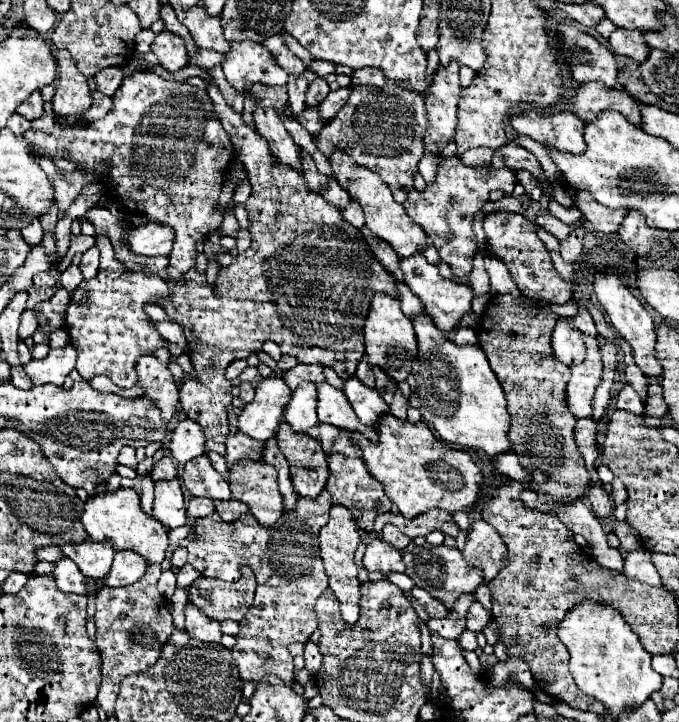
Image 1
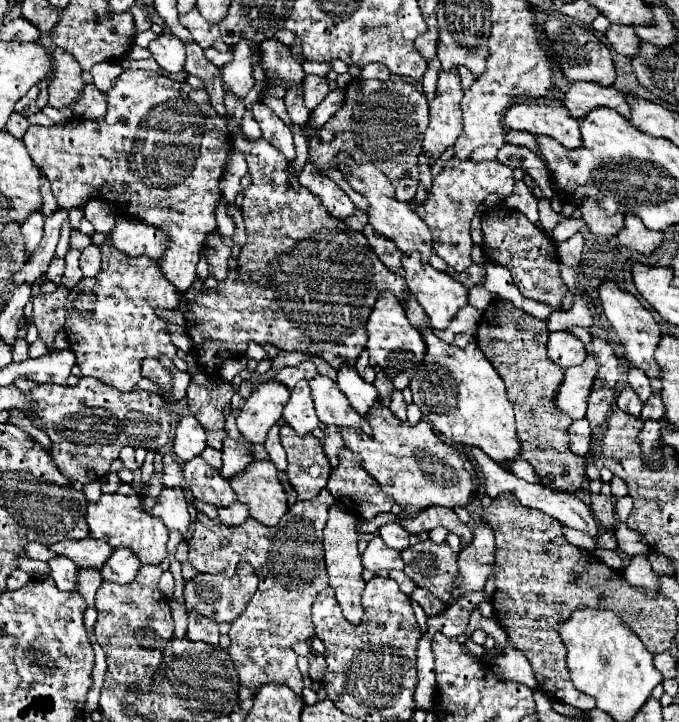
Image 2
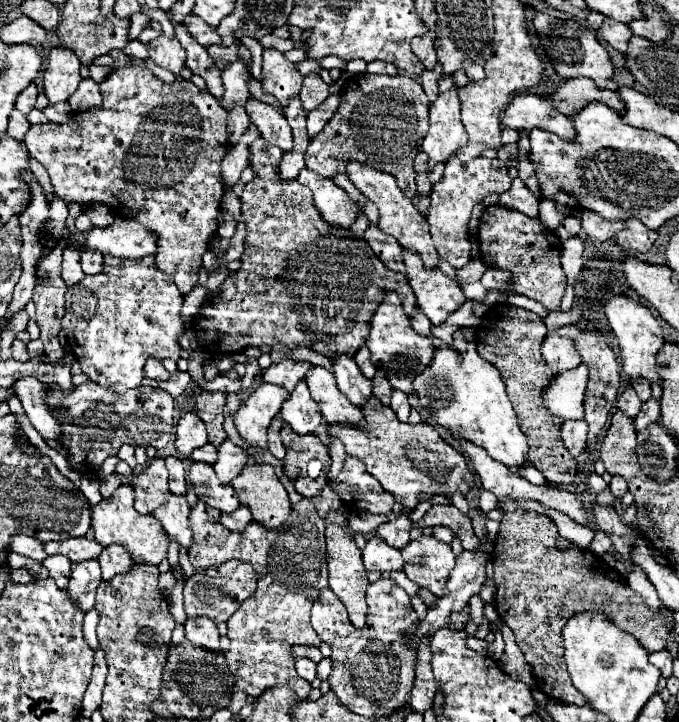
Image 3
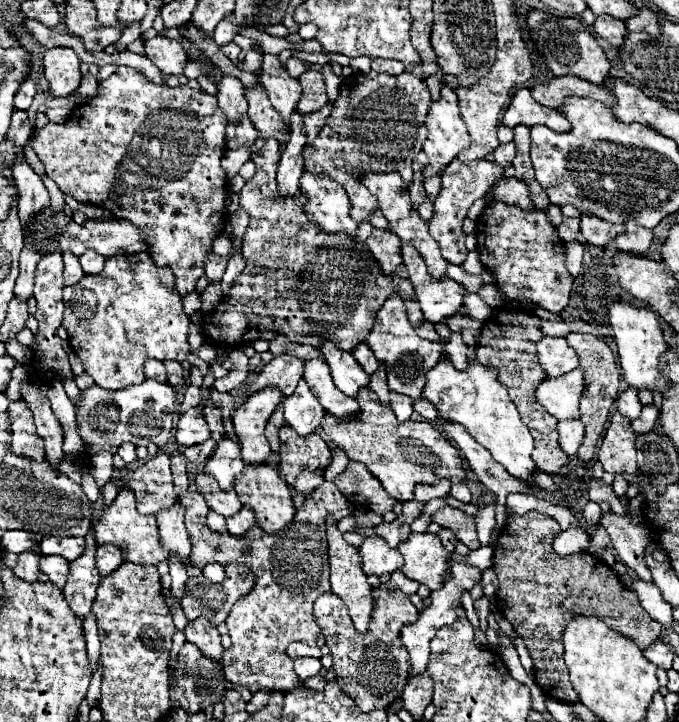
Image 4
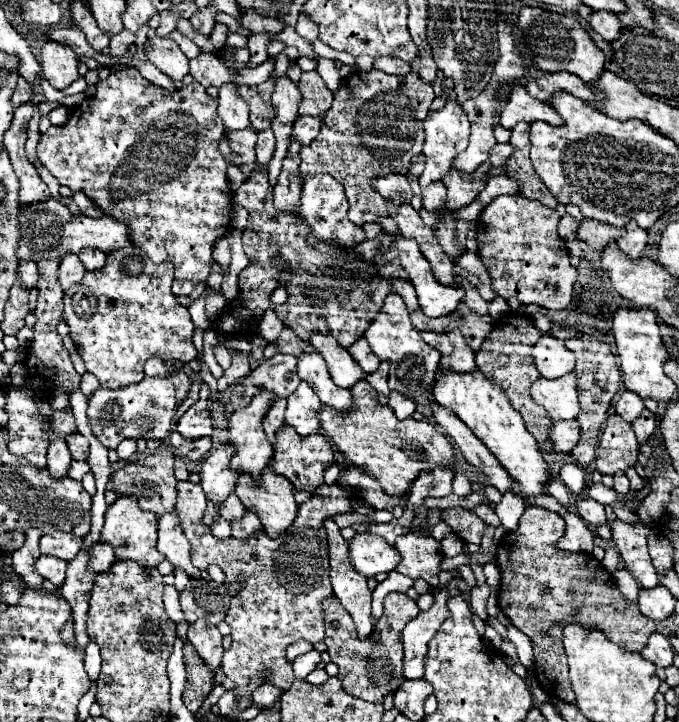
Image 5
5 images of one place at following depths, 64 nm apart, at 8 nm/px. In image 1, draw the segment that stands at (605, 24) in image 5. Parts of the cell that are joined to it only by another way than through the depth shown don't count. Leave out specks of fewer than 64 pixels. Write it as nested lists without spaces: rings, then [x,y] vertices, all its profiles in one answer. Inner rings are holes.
[[[616,28],[610,38],[608,38],[612,50],[616,54],[624,54],[628,58],[634,58],[636,62],[646,60],[648,56],[648,44],[642,38],[640,30],[624,30],[624,28]]]

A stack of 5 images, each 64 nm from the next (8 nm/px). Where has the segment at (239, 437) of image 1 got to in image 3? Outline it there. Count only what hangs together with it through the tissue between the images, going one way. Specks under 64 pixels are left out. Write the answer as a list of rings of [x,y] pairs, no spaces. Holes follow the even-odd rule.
[[[226,438],[218,446],[218,460],[216,464],[212,464],[212,468],[222,484],[230,484],[242,472],[246,462],[248,462],[248,454],[240,446],[236,446],[232,440]]]

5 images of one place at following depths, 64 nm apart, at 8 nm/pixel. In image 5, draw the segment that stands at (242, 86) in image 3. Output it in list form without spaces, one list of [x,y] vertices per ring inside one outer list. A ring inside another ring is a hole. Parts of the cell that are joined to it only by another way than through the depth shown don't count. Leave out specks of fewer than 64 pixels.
[[[224,84],[218,94],[218,116],[224,120],[226,132],[242,130],[250,124],[248,106],[236,94],[236,84]]]

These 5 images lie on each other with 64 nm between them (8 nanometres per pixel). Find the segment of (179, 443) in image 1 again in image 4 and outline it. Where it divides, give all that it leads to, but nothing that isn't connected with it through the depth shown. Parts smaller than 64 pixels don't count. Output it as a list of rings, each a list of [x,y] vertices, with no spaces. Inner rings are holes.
[[[194,406],[180,416],[178,428],[176,428],[176,440],[180,444],[192,446],[208,438],[210,438],[210,432],[208,432],[208,422],[202,416],[202,406]]]

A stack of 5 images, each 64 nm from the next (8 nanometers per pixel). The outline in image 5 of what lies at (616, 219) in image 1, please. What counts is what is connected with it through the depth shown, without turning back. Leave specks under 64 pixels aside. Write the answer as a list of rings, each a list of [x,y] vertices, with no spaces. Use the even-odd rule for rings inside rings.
[[[582,220],[578,226],[578,238],[594,250],[602,250],[608,242],[614,242],[622,236],[622,230],[598,220]]]

